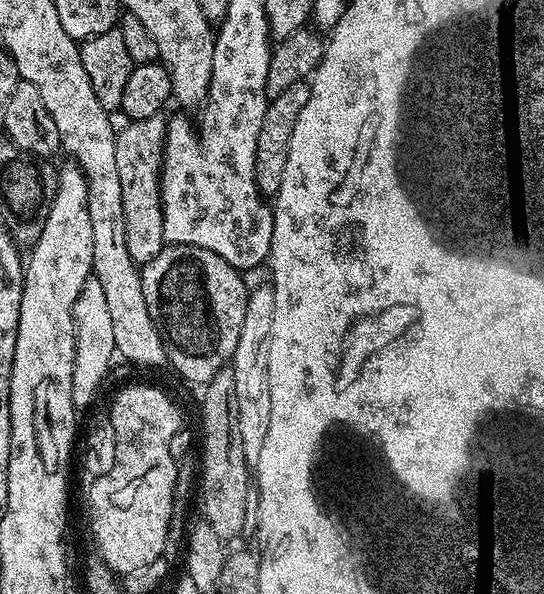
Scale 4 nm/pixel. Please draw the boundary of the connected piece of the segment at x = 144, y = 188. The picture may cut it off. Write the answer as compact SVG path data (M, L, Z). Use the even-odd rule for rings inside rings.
M163 114L120 127L114 149L122 185L122 213L126 217L126 249L138 265L149 263L166 246L160 208L160 170L164 167L164 137L168 124Z

